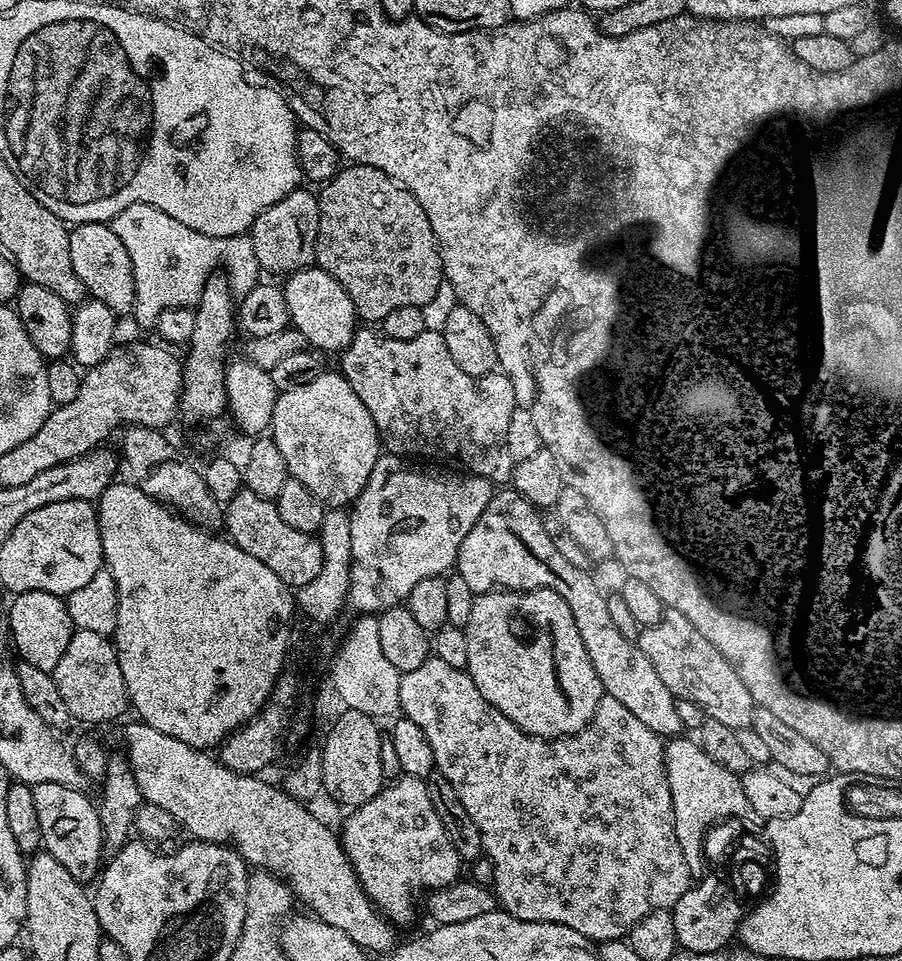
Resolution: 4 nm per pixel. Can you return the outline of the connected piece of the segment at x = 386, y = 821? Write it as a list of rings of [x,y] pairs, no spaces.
[[[401,775],[385,783],[380,793],[370,798],[370,802],[355,805],[349,812],[352,813],[345,818],[344,829],[338,832],[340,843],[344,846],[344,853],[356,871],[365,895],[393,925],[401,926],[411,922],[416,912],[416,892],[423,888],[446,888],[449,884],[457,883],[461,875],[461,858],[434,810],[434,802],[430,802],[428,785],[421,777]]]

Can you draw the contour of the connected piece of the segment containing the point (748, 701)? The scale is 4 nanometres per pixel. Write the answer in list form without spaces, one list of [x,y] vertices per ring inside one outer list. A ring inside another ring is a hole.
[[[667,609],[662,620],[641,631],[638,643],[642,654],[650,658],[654,670],[658,670],[658,678],[666,682],[673,696],[698,702],[711,719],[726,722],[731,728],[739,730],[753,723],[758,705],[752,699],[747,682],[681,612]]]

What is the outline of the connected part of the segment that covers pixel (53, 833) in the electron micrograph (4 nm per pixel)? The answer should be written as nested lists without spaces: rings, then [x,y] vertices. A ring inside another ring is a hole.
[[[54,782],[31,785],[34,794],[34,810],[38,810],[38,826],[42,826],[42,848],[66,870],[75,880],[81,882],[95,881],[102,868],[100,855],[106,852],[104,835],[100,824],[100,813],[97,805],[84,797],[83,791],[66,786],[58,786]]]

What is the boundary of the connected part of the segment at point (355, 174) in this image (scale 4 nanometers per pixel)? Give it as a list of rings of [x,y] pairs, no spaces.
[[[353,163],[351,166],[341,167],[340,171],[319,189],[318,199],[320,201],[320,243],[316,245],[316,258],[319,267],[332,275],[344,287],[346,292],[350,294],[350,298],[356,306],[356,312],[361,321],[382,321],[386,318],[386,314],[391,314],[393,310],[398,310],[398,306],[418,306],[419,308],[424,308],[439,294],[440,284],[443,285],[445,283],[444,259],[440,256],[440,242],[430,226],[430,218],[426,218],[426,210],[418,202],[418,198],[414,198],[411,190],[374,166]]]

